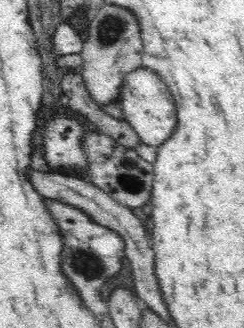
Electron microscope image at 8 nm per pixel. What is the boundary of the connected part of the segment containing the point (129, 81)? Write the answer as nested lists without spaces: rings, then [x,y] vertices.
[[[146,67],[135,69],[124,76],[124,89],[118,107],[125,115],[125,121],[137,132],[141,142],[149,146],[159,146],[170,137],[176,127],[175,101],[163,79]]]

